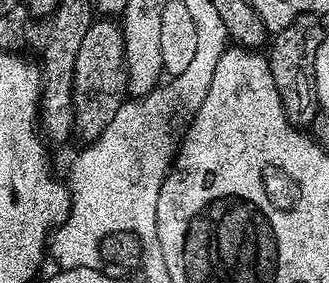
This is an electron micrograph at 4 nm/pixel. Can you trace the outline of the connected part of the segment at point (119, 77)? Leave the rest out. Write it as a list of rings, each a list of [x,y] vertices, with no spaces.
[[[92,19],[89,30],[85,30],[85,38],[81,42],[81,50],[77,50],[77,66],[73,70],[73,110],[75,111],[74,135],[80,136],[83,142],[97,139],[105,126],[109,125],[113,116],[121,106],[127,91],[127,67],[123,61],[123,29],[114,19]]]

